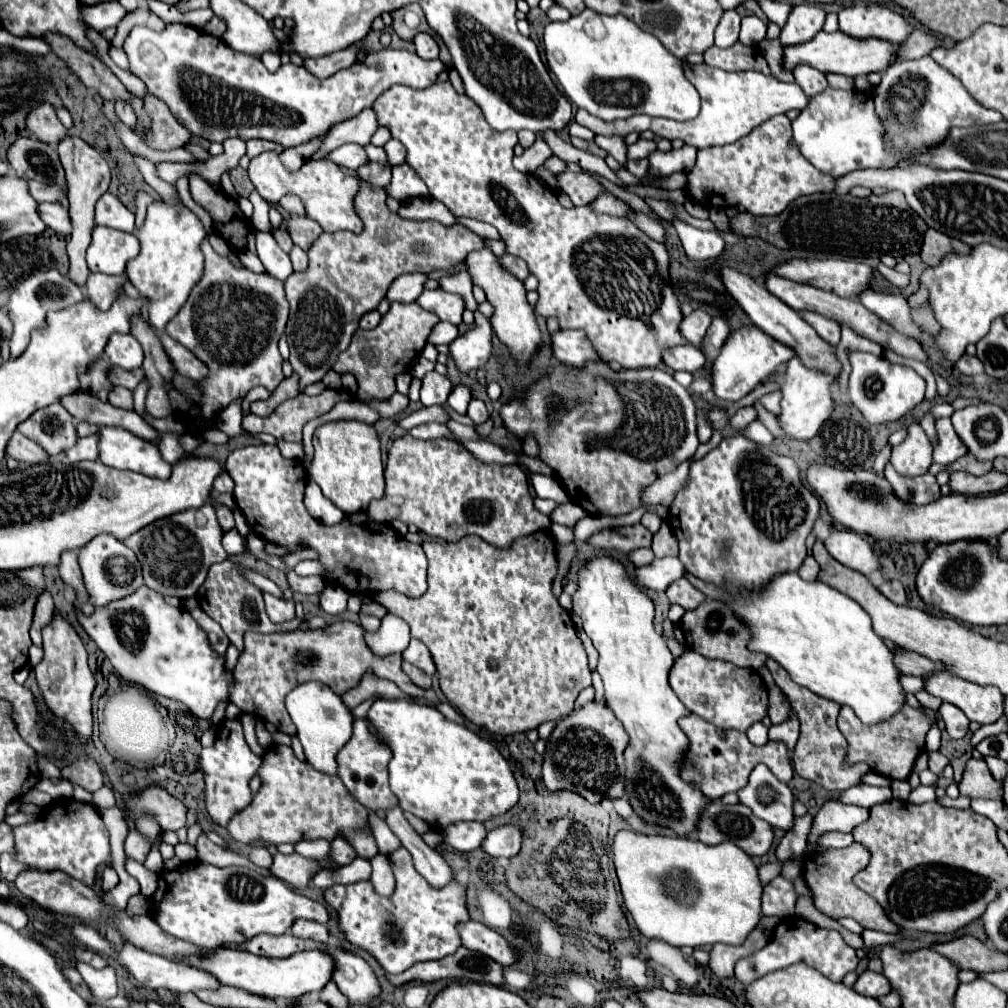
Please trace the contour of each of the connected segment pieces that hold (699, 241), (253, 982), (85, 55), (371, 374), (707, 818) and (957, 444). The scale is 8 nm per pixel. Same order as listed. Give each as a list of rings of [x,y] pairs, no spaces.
[[[673,216],[671,222],[673,222],[673,226],[683,242],[683,248],[687,252],[687,258],[691,262],[705,262],[705,260],[713,260],[713,258],[721,256],[725,242],[717,236],[717,232],[693,228],[679,216]]]
[[[219,948],[215,954],[205,958],[187,958],[191,966],[207,970],[219,978],[221,984],[245,988],[251,994],[267,996],[267,998],[291,998],[297,1000],[305,992],[319,992],[333,978],[335,960],[325,948],[311,948],[289,958],[263,958],[251,952],[239,952],[229,948]]]
[[[49,32],[45,36],[41,36],[51,50],[79,76],[79,80],[99,92],[105,100],[119,100],[119,98],[127,98],[131,100],[131,104],[135,106],[135,114],[137,118],[143,118],[143,104],[141,98],[133,98],[129,96],[127,88],[117,80],[117,76],[91,52],[79,48],[71,38],[63,36],[63,34],[55,34]]]
[[[393,302],[389,312],[381,318],[381,322],[371,330],[357,330],[351,346],[339,354],[333,370],[339,374],[353,374],[359,382],[357,398],[389,398],[395,392],[395,376],[399,372],[409,372],[421,354],[423,346],[427,344],[427,336],[431,328],[439,322],[435,314],[423,310],[417,302],[399,304]]]
[[[715,800],[705,808],[705,812],[701,816],[701,822],[699,822],[697,834],[699,834],[699,840],[705,842],[705,844],[733,842],[735,846],[745,850],[749,856],[767,854],[769,848],[773,846],[773,838],[775,838],[775,830],[771,828],[771,824],[757,818],[747,806],[743,806],[743,804],[725,806],[725,804],[721,804],[721,800]]]
[[[939,418],[935,422],[937,426],[937,434],[939,434],[939,446],[933,450],[933,460],[937,464],[949,466],[951,462],[955,462],[957,458],[967,454],[967,446],[963,444],[963,440],[959,440],[951,418]]]

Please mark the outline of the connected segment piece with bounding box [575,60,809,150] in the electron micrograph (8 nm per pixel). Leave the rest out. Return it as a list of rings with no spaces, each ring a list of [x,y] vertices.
[[[687,60],[683,62],[683,72],[687,80],[697,88],[701,94],[701,112],[697,118],[687,120],[687,122],[677,122],[677,120],[667,120],[667,118],[651,118],[651,116],[633,116],[625,120],[615,120],[615,122],[603,122],[585,110],[577,110],[575,120],[581,126],[587,126],[595,134],[605,134],[605,136],[621,136],[625,138],[631,132],[643,132],[651,130],[655,136],[667,138],[667,140],[683,140],[689,146],[695,146],[697,150],[707,148],[707,146],[723,146],[731,144],[743,136],[747,136],[755,126],[763,124],[767,118],[775,114],[785,114],[787,110],[803,110],[807,106],[807,94],[797,84],[787,84],[777,80],[775,76],[763,76],[755,70],[745,70],[745,72],[727,72],[721,68],[713,68],[703,64],[689,64]]]

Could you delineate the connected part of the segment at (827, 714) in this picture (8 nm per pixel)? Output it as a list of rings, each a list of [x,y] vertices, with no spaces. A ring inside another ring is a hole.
[[[767,660],[767,668],[773,674],[775,684],[787,694],[787,698],[789,698],[789,702],[791,702],[791,706],[801,722],[801,734],[799,734],[797,746],[793,750],[795,772],[807,780],[821,784],[827,790],[833,790],[833,792],[843,792],[847,788],[859,786],[863,776],[869,772],[869,766],[863,762],[859,762],[857,766],[851,766],[845,762],[847,740],[843,738],[843,734],[837,728],[837,714],[839,714],[841,706],[835,702],[827,702],[825,698],[811,694],[811,690],[791,682],[787,670],[783,670],[775,660]]]

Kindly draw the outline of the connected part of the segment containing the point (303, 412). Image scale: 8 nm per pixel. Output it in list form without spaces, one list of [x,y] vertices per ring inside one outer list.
[[[327,388],[319,396],[299,394],[287,402],[279,404],[271,412],[271,416],[257,418],[255,414],[247,412],[243,416],[243,428],[247,432],[267,432],[267,434],[273,434],[275,438],[287,440],[287,442],[301,442],[303,426],[309,420],[327,414],[343,398],[347,398],[345,392],[331,390],[331,388]]]

